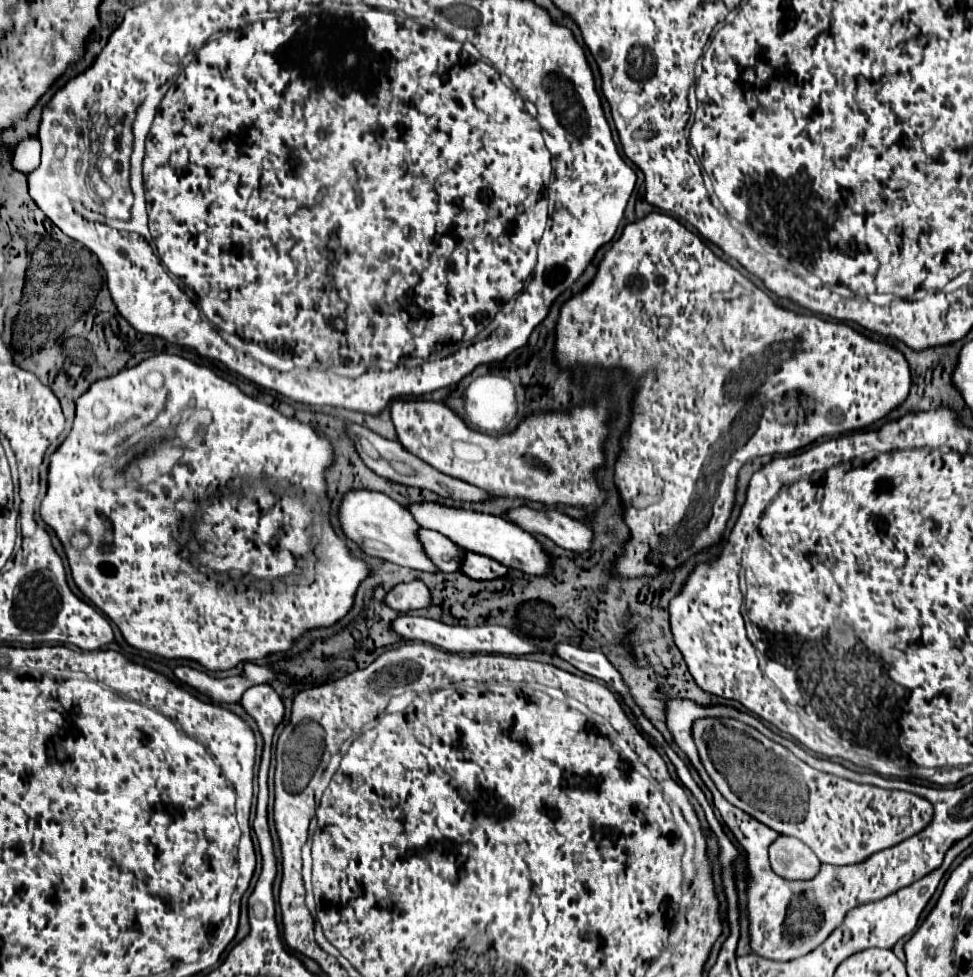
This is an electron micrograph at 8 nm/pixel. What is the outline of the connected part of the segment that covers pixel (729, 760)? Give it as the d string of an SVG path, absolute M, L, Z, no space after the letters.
M697 718L693 740L709 778L731 804L751 812L777 832L803 840L821 862L855 864L877 852L871 848L889 848L899 838L909 838L921 830L923 796L859 784L811 768L791 750L739 720L723 724L719 718Z

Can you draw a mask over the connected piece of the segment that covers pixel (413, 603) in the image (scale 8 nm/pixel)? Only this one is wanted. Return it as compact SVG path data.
M415 580L409 584L397 584L385 594L385 604L397 612L409 612L417 608L425 608L431 596L423 582Z

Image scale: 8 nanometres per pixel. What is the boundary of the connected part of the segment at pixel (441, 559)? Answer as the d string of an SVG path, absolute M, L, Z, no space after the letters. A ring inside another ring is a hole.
M419 528L417 536L419 536L419 542L421 542L425 554L431 558L431 562L439 570L443 570L443 572L457 572L459 570L461 548L457 544L447 540L447 536L433 532L433 530L425 530L425 528Z

